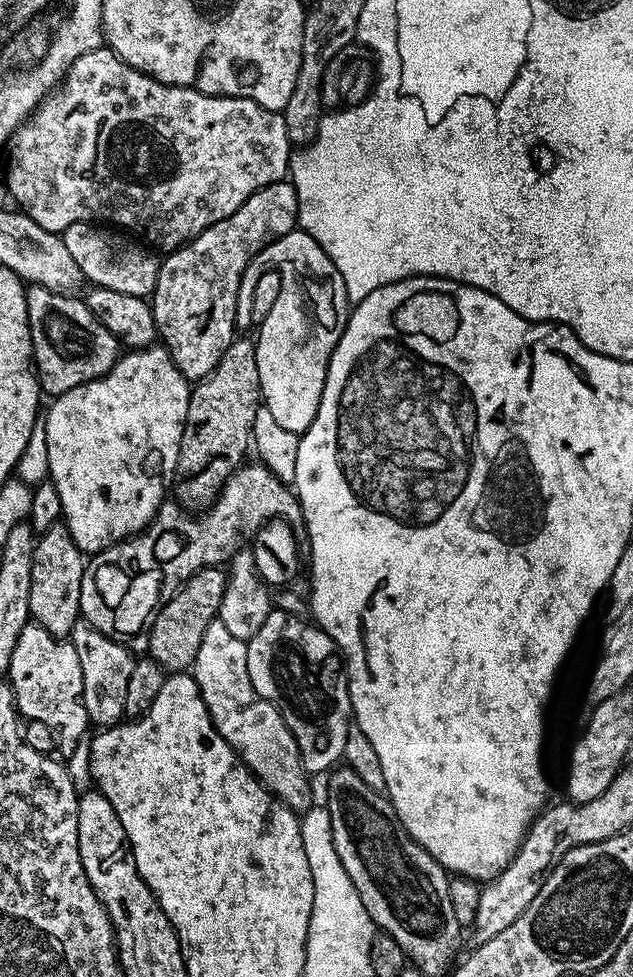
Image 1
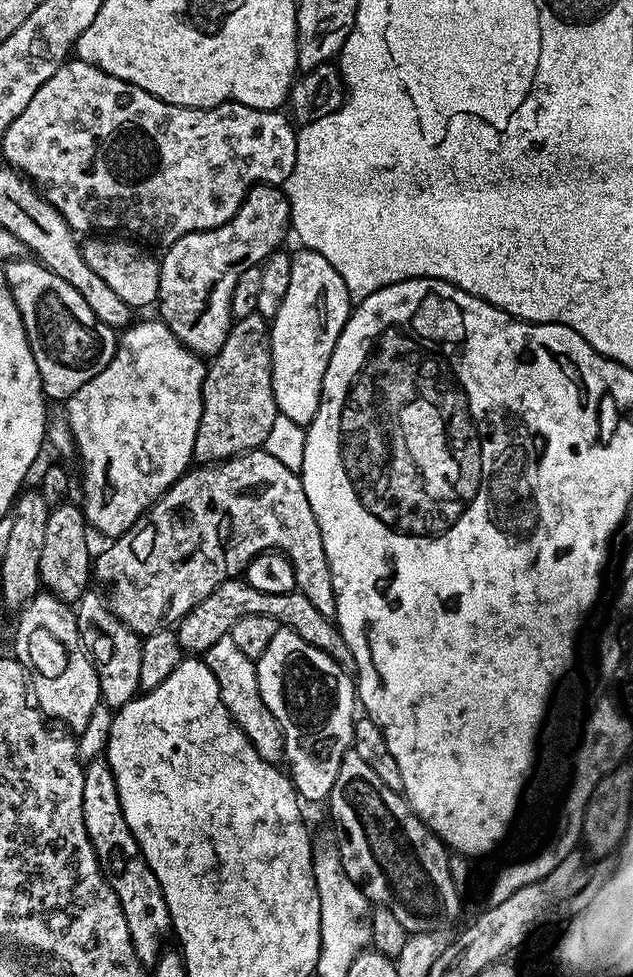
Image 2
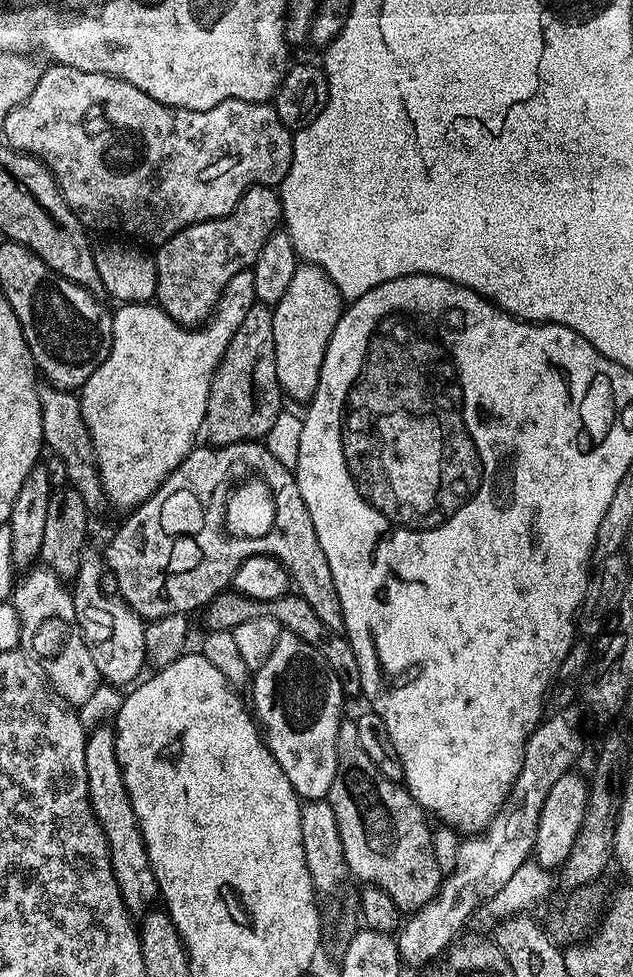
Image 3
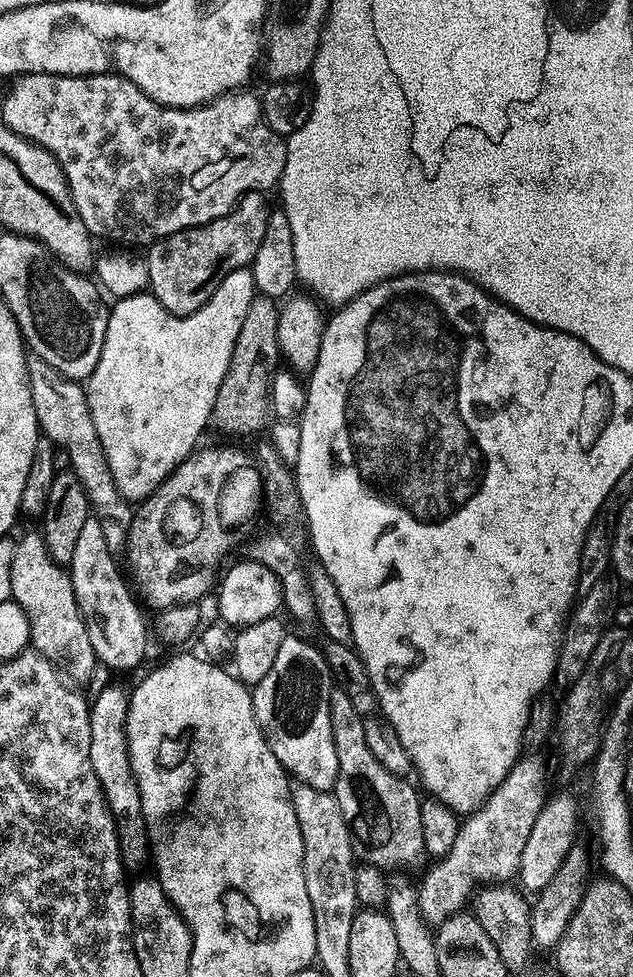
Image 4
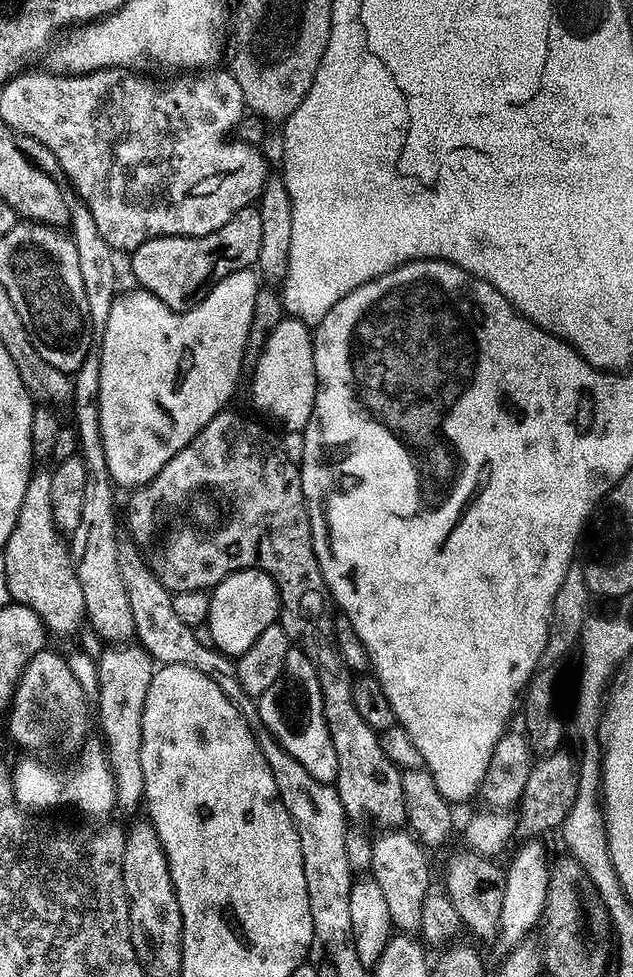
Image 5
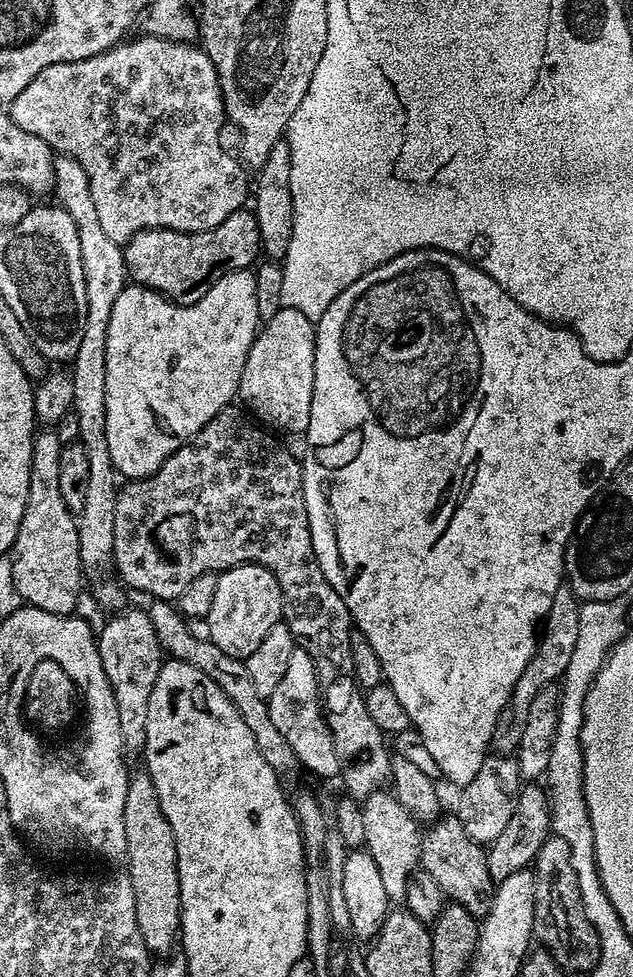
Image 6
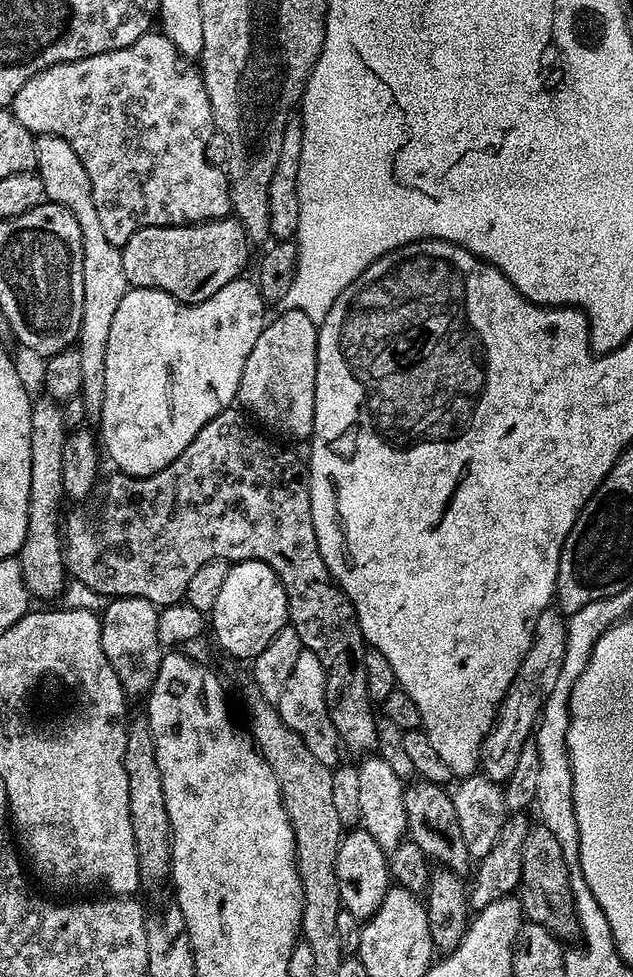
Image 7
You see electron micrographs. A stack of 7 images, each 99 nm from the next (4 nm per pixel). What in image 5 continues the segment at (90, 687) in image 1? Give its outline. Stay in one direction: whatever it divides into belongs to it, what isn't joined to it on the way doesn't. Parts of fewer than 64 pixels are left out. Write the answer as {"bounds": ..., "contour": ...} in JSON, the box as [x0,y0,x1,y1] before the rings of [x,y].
{"bounds":[70,354,137,646],"contour":[[[90,354],[86,362],[72,376],[70,409],[76,415],[76,436],[80,439],[78,456],[84,461],[86,490],[83,491],[82,518],[78,530],[70,534],[70,551],[76,565],[78,582],[82,586],[84,614],[87,627],[93,628],[109,645],[123,646],[137,635],[134,630],[134,614],[130,614],[130,602],[126,598],[126,585],[118,575],[118,552],[116,550],[116,492],[112,475],[106,466],[106,450],[100,433],[100,357]]]}

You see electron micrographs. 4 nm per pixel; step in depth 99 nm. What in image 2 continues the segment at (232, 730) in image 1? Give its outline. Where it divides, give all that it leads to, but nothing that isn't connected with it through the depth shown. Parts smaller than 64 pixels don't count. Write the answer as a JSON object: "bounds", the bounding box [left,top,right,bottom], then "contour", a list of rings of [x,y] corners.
{"bounds":[202,635,284,761],"contour":[[[231,635],[218,638],[218,642],[214,642],[214,646],[210,646],[210,650],[203,653],[202,659],[214,674],[226,710],[232,715],[234,722],[242,730],[242,734],[246,734],[246,738],[250,738],[254,750],[258,750],[258,754],[262,754],[262,758],[267,760],[283,761],[284,735],[274,714],[270,714],[270,710],[266,710],[266,702],[262,702],[260,697],[255,660],[246,658],[246,654],[242,654],[242,650],[238,650]]]}

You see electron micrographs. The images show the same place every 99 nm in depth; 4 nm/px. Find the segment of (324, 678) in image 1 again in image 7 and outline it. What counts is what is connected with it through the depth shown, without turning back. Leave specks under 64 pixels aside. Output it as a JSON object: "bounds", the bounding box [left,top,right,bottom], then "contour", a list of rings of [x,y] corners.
{"bounds":[278,650,341,769],"contour":[[[301,650],[298,654],[298,662],[294,662],[294,670],[290,670],[290,678],[286,678],[286,686],[282,686],[278,711],[286,726],[302,740],[306,750],[310,750],[310,754],[314,754],[318,762],[322,762],[330,769],[335,769],[341,763],[340,737],[336,735],[324,701],[322,662],[318,662],[314,653]]]}

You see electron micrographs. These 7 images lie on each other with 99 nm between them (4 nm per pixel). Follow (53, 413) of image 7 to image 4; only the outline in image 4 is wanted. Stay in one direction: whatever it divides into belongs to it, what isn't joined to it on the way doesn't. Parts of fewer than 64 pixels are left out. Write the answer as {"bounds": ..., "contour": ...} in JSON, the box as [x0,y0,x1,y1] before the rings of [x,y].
{"bounds":[10,530,98,682],"contour":[[[32,530],[16,540],[14,562],[10,562],[10,590],[12,599],[18,606],[22,606],[22,610],[28,616],[28,638],[31,647],[41,652],[69,681],[87,682],[90,679],[90,670],[94,670],[98,662],[94,646],[90,646],[90,634],[86,634],[86,622],[80,616],[78,598],[74,598],[74,586],[69,569],[50,558],[44,537],[39,531]]]}

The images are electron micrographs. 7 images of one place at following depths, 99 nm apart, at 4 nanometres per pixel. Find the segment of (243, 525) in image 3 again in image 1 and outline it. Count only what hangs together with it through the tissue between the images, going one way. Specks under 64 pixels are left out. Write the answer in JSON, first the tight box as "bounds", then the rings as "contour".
{"bounds":[80,463,304,638],"contour":[[[245,463],[236,469],[220,491],[220,497],[205,508],[202,514],[193,515],[187,508],[175,502],[161,504],[156,518],[139,534],[133,534],[127,540],[95,553],[87,561],[82,574],[82,598],[80,615],[94,630],[113,638],[125,638],[135,632],[143,633],[146,625],[155,617],[162,601],[167,602],[176,595],[176,589],[182,587],[189,578],[204,568],[224,566],[231,561],[232,555],[241,551],[244,536],[255,537],[258,529],[270,520],[285,520],[296,526],[303,521],[304,512],[295,491],[287,483],[278,479],[264,463]]]}

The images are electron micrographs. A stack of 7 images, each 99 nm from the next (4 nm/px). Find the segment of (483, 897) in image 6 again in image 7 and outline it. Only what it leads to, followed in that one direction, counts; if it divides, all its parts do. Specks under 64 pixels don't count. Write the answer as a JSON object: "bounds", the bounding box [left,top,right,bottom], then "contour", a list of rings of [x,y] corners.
{"bounds":[404,779,470,873],"contour":[[[413,779],[404,790],[404,806],[410,838],[424,851],[429,861],[435,862],[441,868],[448,868],[451,872],[466,873],[468,864],[470,868],[470,857],[449,789],[429,780]]]}

